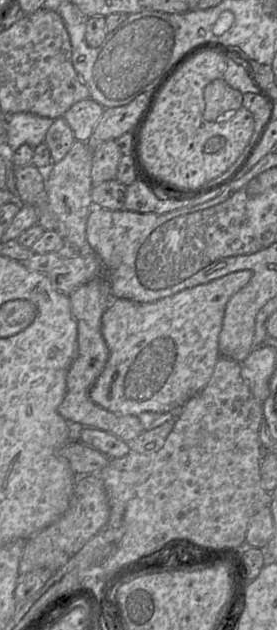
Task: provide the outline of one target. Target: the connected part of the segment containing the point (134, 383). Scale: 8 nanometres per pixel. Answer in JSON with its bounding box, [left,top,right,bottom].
[90,270,251,415]

